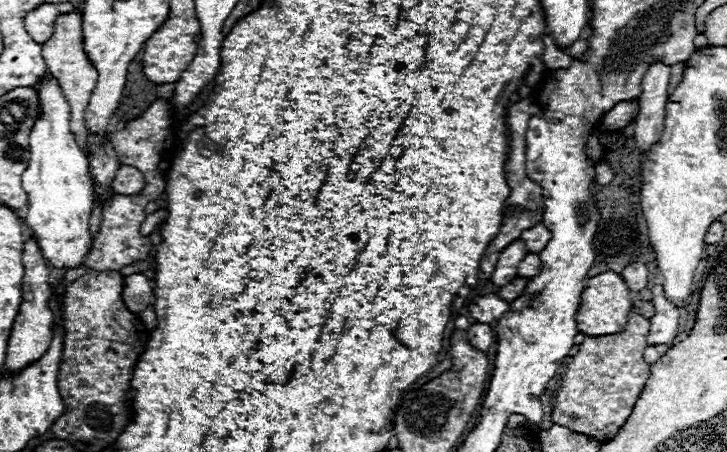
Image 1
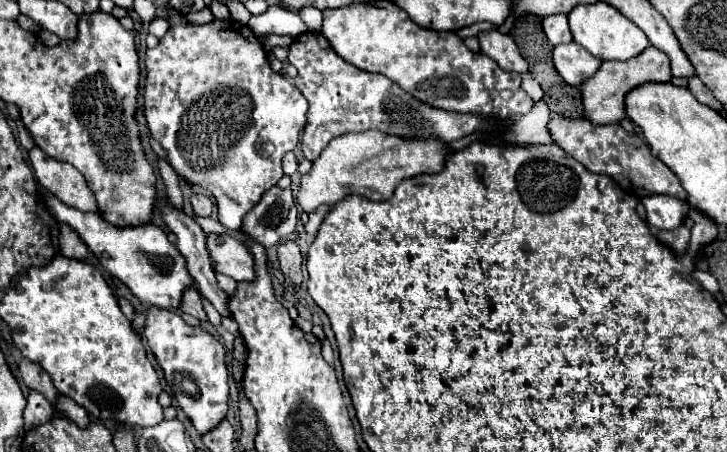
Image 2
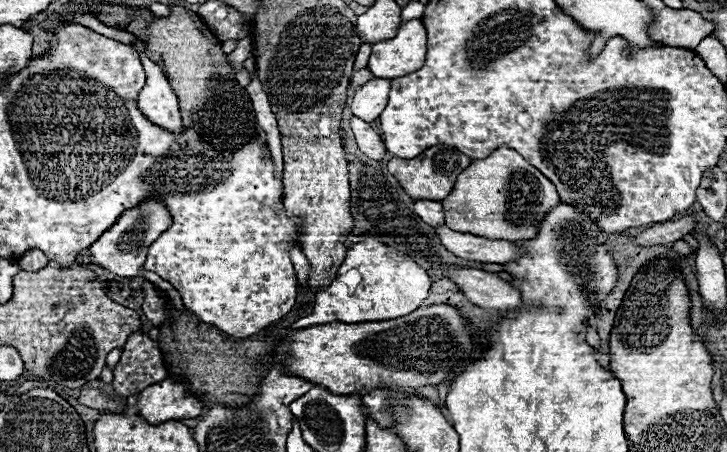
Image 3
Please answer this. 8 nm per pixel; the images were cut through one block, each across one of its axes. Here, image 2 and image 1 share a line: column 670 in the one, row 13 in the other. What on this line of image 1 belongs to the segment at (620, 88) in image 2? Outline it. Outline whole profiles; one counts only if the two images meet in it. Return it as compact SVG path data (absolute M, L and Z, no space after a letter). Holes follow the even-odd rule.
M78 10L74 14L68 16L58 16L56 24L54 24L54 34L48 42L44 42L44 60L48 64L48 72L58 80L60 90L64 94L64 98L70 104L70 128L76 136L76 142L80 144L80 148L84 148L86 156L90 156L90 148L88 148L88 128L86 128L86 106L88 100L96 88L96 78L98 78L98 70L94 68L94 64L90 62L88 54L84 52L84 40L82 40L82 16L78 14Z

